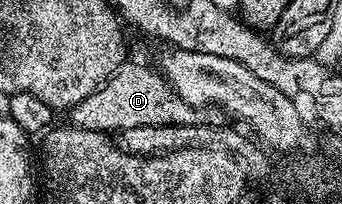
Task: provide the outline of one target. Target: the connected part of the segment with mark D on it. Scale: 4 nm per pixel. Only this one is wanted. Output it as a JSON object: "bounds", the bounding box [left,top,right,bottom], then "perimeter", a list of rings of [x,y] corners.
{"bounds":[70,62,220,134],"perimeter":[[[125,62],[99,88],[70,108],[70,123],[77,128],[108,134],[122,134],[133,126],[215,126],[220,123],[220,109],[214,106],[194,108],[169,86],[162,72],[152,65],[151,68],[147,64]]]}

